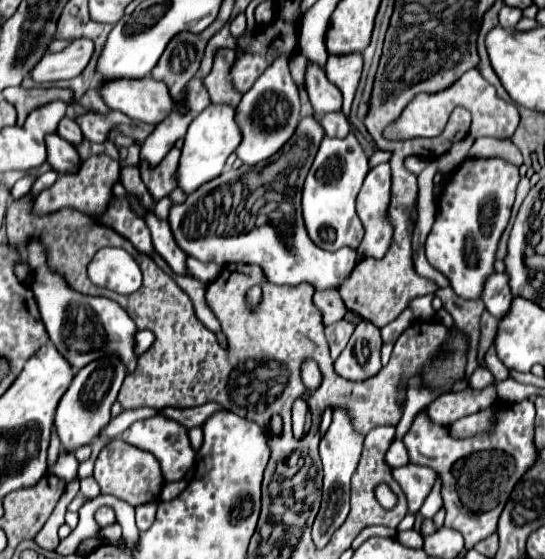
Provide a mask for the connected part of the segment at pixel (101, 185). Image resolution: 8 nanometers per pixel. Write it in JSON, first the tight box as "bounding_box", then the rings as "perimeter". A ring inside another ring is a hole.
{"bounding_box":[34,153,120,215],"perimeter":[[[104,153],[88,157],[76,175],[60,175],[58,181],[50,189],[44,189],[38,195],[38,201],[34,203],[34,213],[46,215],[46,213],[54,213],[64,207],[84,211],[88,215],[102,213],[112,197],[112,185],[118,181],[118,177],[120,177],[120,163],[118,161],[110,159]]]}

